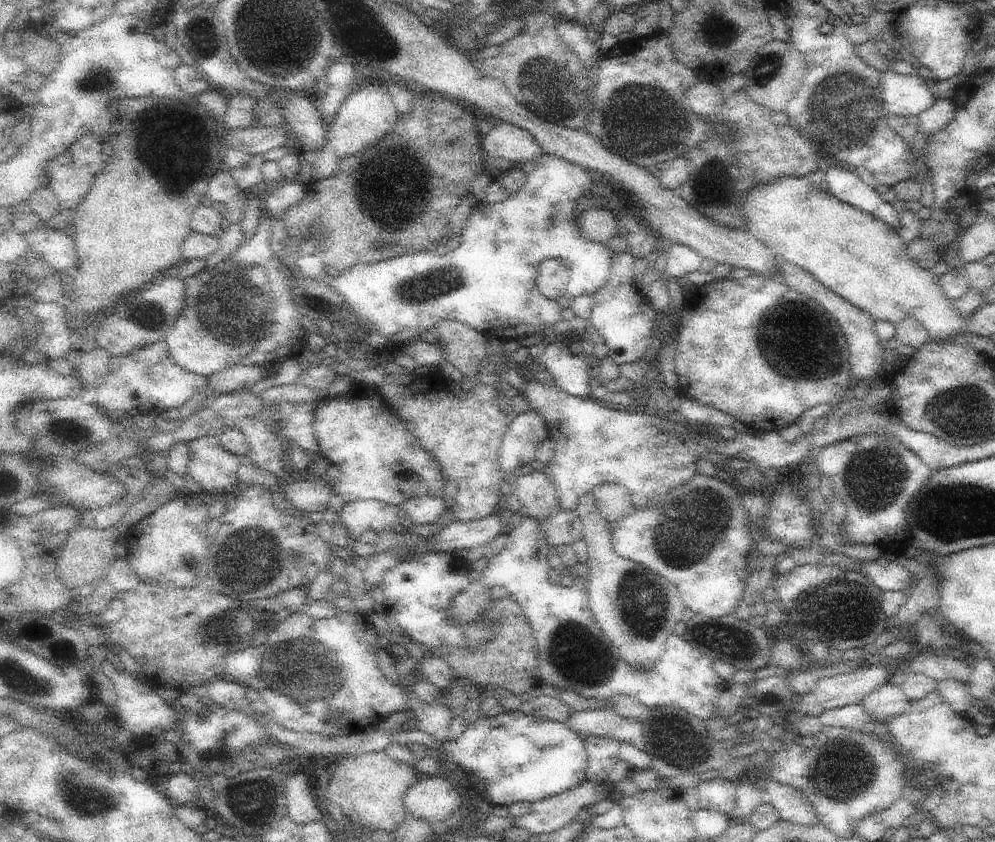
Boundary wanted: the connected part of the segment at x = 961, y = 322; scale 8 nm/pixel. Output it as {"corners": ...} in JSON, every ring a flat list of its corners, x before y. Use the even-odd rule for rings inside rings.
{"corners":[[784,177,773,183,758,186,756,190,752,190,752,192,748,194,748,200,746,200,742,212,744,220,746,220,746,226,748,226,747,230,750,234,756,234,760,240,766,243,768,248,773,250,776,254,783,256,784,259,789,260,791,263,797,264,804,270,812,273,826,288,833,290,842,298,849,300,853,305,856,305,864,312,867,312,875,321,888,321,898,326,904,319,916,319,920,324,924,325,930,340,938,338,938,340,947,339,950,342,957,342,970,337,968,328,970,318,965,317,957,309,956,301,952,300,945,293,945,290,941,285,941,277,934,272,931,272,930,269,922,268,916,260,910,256,909,245,903,241,903,238,898,234,898,231,895,228,888,226,888,224,885,223,885,220,876,218,873,214,852,206,851,203,846,204,845,202,838,200,834,195,831,195,825,187,816,186,814,183,807,180,806,177]]}

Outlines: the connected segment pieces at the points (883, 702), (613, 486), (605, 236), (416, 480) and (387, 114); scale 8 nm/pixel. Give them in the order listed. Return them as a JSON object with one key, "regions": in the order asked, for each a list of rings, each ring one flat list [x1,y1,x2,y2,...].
{"regions":[[[887,682,867,694,860,702,863,709,876,720,888,722,911,707,911,698,898,686]],[[606,483,597,486,593,488,590,494,595,500,599,515,606,522,618,522,636,509,631,492,618,483]],[[602,208,588,209,577,216,577,225,581,234,588,240,607,244,610,238,617,236,618,221,612,211]],[[354,382,348,393,330,400,321,398,314,421,319,451,341,472,335,492,345,503,358,499,378,499,389,505,405,503,409,498,430,495,443,500,447,479,439,462,432,458,406,427,406,415,390,408,380,389,364,382]],[[382,84,358,88,339,108,336,118,327,129,327,144,334,148,340,159,357,155,368,147,374,147,396,126,400,118,394,99]]]}

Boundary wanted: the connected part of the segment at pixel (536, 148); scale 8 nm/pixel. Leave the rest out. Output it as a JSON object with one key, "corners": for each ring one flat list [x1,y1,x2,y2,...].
{"corners":[[506,121,496,124,482,137,481,149,492,158,520,166,542,154,540,145,529,132]]}

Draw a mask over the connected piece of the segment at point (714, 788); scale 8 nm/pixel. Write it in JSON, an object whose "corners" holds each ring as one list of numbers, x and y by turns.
{"corners":[[724,777,702,781,698,786,699,806,732,816,737,801,736,784]]}

